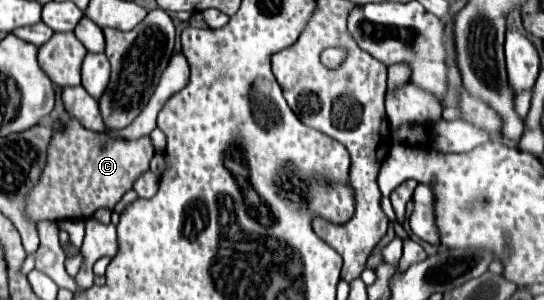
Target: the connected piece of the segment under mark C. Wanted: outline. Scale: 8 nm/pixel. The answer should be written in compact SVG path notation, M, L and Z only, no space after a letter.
M72 115L62 119L62 127L54 129L48 145L48 159L40 173L40 181L30 189L26 199L26 217L32 223L56 219L88 219L96 209L114 205L132 189L136 177L148 171L154 155L152 139L114 139L104 133L84 129Z

